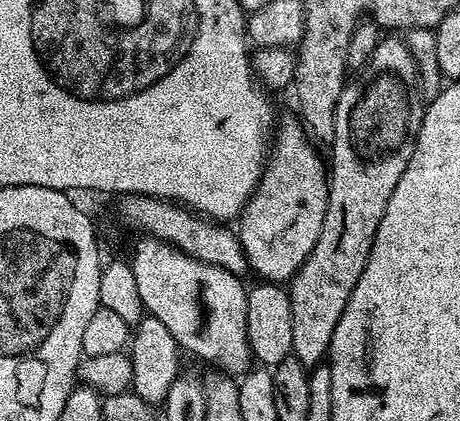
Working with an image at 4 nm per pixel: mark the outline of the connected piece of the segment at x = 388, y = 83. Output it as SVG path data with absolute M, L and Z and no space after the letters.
M387 37L379 41L362 71L344 85L339 103L335 106L335 139L329 144L329 189L321 236L305 264L301 264L289 282L293 312L291 352L302 366L308 368L320 365L328 357L333 328L337 328L337 320L341 320L341 312L345 312L345 304L349 304L349 296L353 296L353 288L357 288L357 280L361 280L361 272L365 272L389 196L393 196L393 188L397 188L397 180L401 180L401 172L405 172L413 156L423 123L425 98L416 86L419 80L417 64L402 37Z

